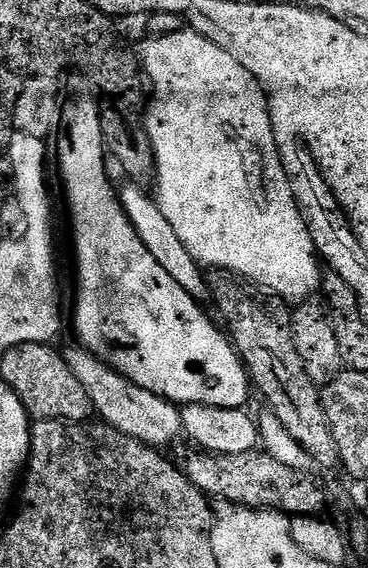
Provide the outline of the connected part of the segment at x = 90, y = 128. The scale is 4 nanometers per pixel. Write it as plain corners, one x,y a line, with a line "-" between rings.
75,94
68,102
66,99
61,106
57,127
59,170
63,173
64,184
67,185
67,206
71,209
71,234
75,237
75,274
79,277
79,287
75,290
75,334
79,337
78,345
88,350
94,358
101,359
104,364
121,376
125,376
133,384
153,392
158,398
166,398
168,402
183,406
216,406
230,410
246,407
247,397
253,394
253,383
247,377
247,368
243,365
243,359
240,358
239,353
235,351
230,337
220,327
219,331
211,323
210,316
203,311
204,307
196,302
193,296
189,296
189,292
185,292
185,288
181,288
181,284
177,284
177,280
173,280
173,276
169,276
169,272
165,272
161,264
157,264
156,258
149,253
149,248
141,244
141,236
137,236
137,228
133,228
133,224
129,224
129,216
125,216
123,205
119,203
116,187
111,187
111,182
107,179
109,154
103,140
103,116
100,103
95,103
96,95
91,94

